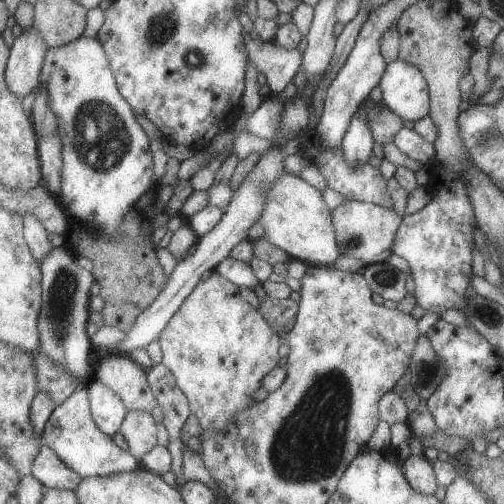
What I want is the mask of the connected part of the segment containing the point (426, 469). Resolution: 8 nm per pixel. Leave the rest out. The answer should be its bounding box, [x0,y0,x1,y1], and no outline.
[401,455,436,495]

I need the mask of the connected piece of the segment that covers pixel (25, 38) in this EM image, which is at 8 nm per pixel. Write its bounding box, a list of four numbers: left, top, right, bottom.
[4,28,48,98]

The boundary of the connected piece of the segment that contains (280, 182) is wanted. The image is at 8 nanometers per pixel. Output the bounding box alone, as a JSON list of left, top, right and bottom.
[257,169,343,267]

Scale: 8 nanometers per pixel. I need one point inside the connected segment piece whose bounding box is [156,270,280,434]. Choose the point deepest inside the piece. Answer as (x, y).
(218, 347)

